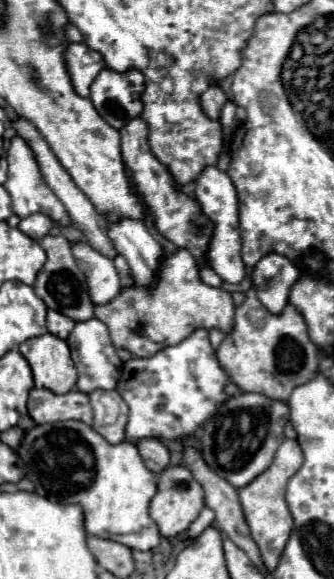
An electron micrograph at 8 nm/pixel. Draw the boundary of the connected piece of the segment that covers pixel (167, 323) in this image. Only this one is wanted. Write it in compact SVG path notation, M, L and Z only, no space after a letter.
M187 249L165 255L159 271L159 281L151 289L123 289L109 305L95 307L95 317L101 319L111 333L115 347L131 351L135 357L151 357L157 351L181 343L195 329L219 329L221 333L233 331L233 299L231 293L209 287L199 279L199 265Z

